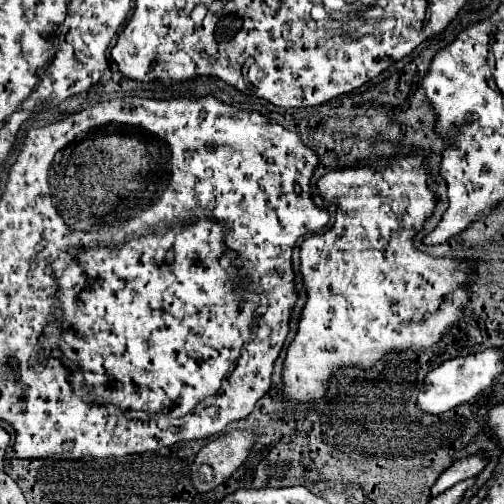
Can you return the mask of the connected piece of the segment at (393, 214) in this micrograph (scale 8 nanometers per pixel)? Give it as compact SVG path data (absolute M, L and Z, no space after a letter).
M416 151L416 153L402 155L402 157L396 157L396 159L390 159L390 161L378 161L372 167L358 169L358 171L356 169L330 171L318 181L320 195L326 201L338 203L338 209L336 209L332 229L328 229L324 235L316 235L305 239L302 242L302 247L300 247L300 271L304 275L304 285L308 289L308 301L306 301L306 307L304 307L300 323L298 323L298 333L296 333L294 341L290 343L290 347L288 347L288 355L286 355L286 361L284 361L284 387L286 387L286 405L288 407L292 407L296 403L308 403L308 401L320 399L324 395L324 391L328 389L328 379L340 367L356 363L356 365L362 365L366 369L366 367L372 367L376 361L380 361L386 353L390 353L394 349L400 351L400 349L406 349L406 347L412 347L412 349L432 347L442 339L442 333L450 331L450 327L456 325L456 321L460 321L462 305L466 303L466 297L468 297L468 291L462 285L466 283L466 277L470 277L470 271L468 271L470 261L462 261L458 257L434 259L430 255L418 253L414 249L414 243L412 243L414 235L422 229L424 221L432 215L432 211L436 207L434 193L426 185L426 169L424 169L424 163L422 163L426 159L426 155L428 155L428 151Z

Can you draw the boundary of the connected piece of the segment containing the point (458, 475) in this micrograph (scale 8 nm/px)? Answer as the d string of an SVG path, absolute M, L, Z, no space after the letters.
M476 453L476 455L470 455L470 457L464 457L464 459L458 459L454 465L450 465L442 475L440 479L436 481L436 485L432 487L432 497L440 495L444 489L450 489L454 487L456 483L468 479L468 477L476 477L484 467L486 467L486 459Z

